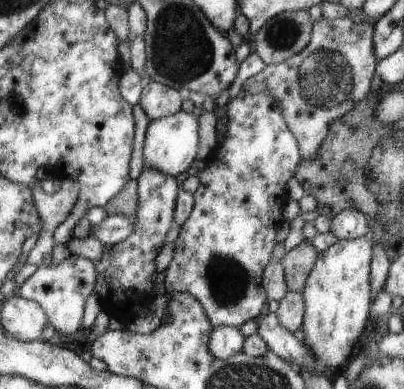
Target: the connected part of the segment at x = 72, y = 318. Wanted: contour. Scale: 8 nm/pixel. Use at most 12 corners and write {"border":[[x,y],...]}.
{"border":[[71,254],[18,289],[61,334],[86,332],[99,270]]}

